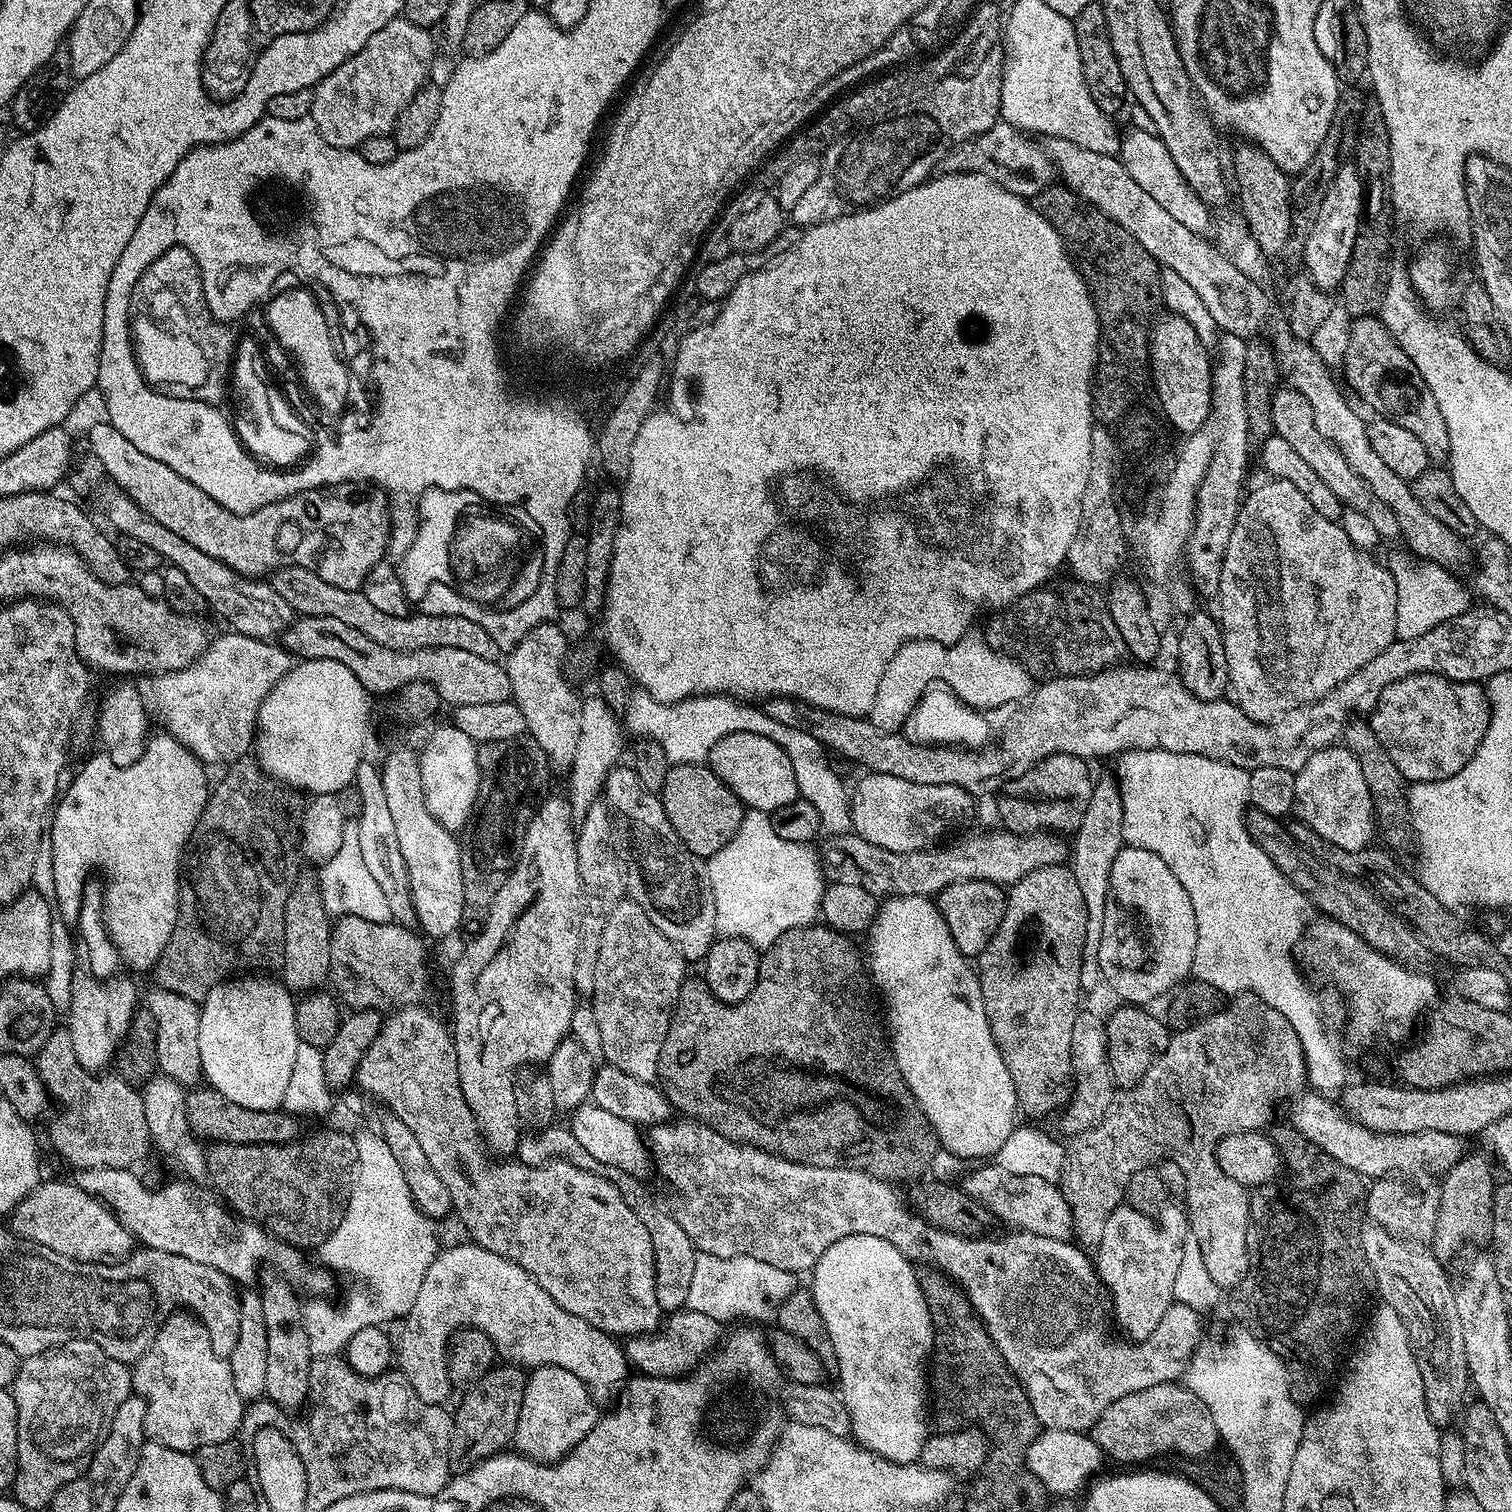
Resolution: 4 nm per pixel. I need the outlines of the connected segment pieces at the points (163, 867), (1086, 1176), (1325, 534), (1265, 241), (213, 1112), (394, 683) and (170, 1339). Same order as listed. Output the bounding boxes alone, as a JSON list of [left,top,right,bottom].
[[46,730,210,973],[1062,998,1308,1290],[1218,478,1397,724],[1230,142,1294,258],[185,1086,301,1144],[282,616,512,706],[131,1311,246,1454]]

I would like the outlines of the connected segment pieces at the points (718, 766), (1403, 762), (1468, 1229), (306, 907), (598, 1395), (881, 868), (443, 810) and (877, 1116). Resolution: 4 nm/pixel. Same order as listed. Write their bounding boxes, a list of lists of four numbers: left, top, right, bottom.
[[707,732,800,813],[1370,672,1492,784],[1430,1155,1497,1261],[282,875,333,994],[394,1242,630,1406],[822,831,1070,898],[419,724,480,832],[658,926,938,1182]]

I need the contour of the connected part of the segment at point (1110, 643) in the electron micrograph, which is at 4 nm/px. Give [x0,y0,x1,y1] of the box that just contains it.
[982,582,1126,682]

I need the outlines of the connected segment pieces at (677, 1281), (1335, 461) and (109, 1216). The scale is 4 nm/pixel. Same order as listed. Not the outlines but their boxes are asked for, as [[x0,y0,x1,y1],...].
[[514,1126,697,1314],[1270,386,1400,539],[10,1179,134,1264]]

